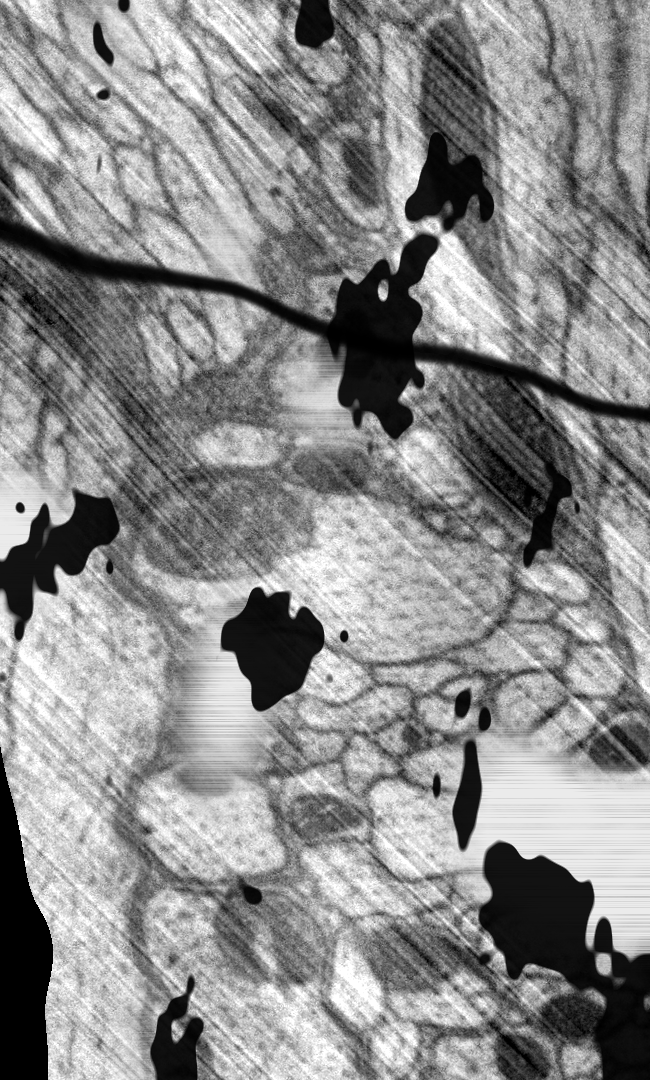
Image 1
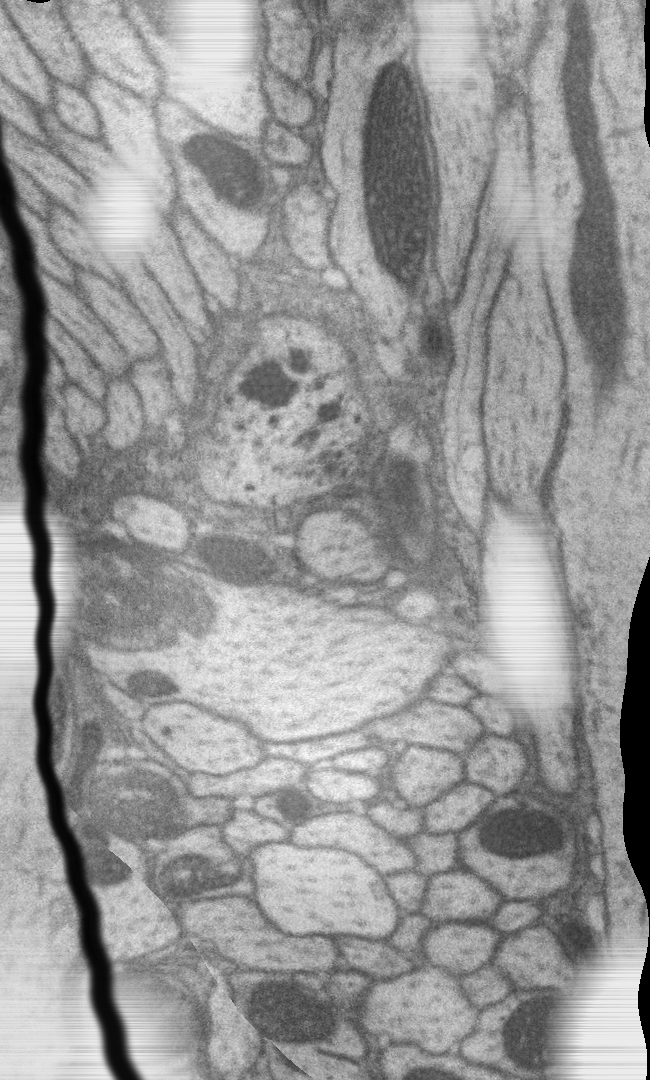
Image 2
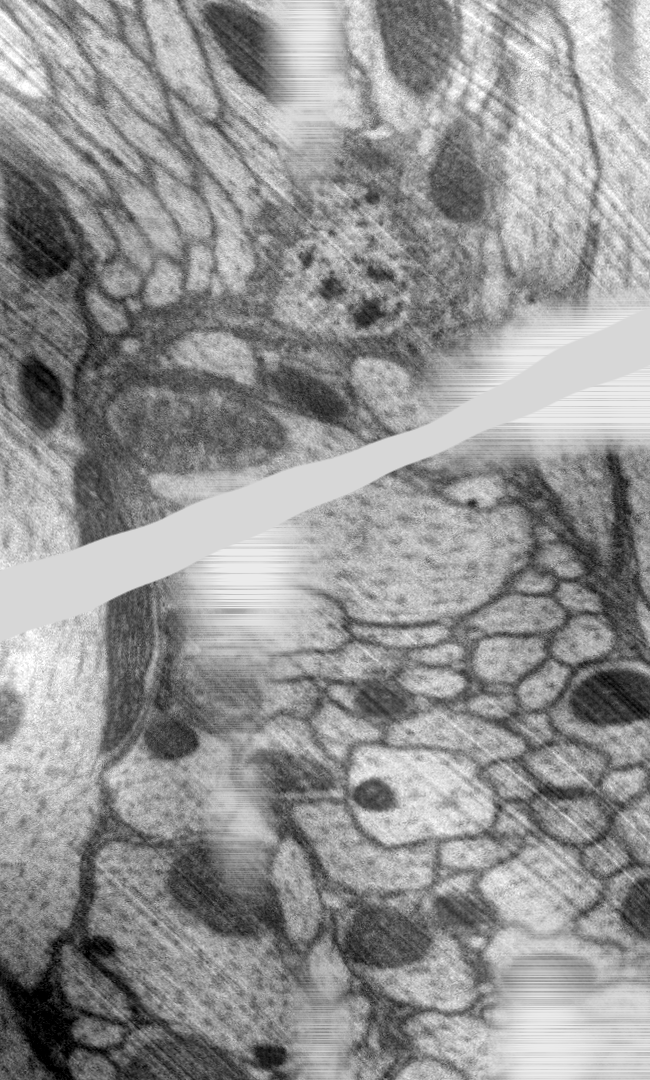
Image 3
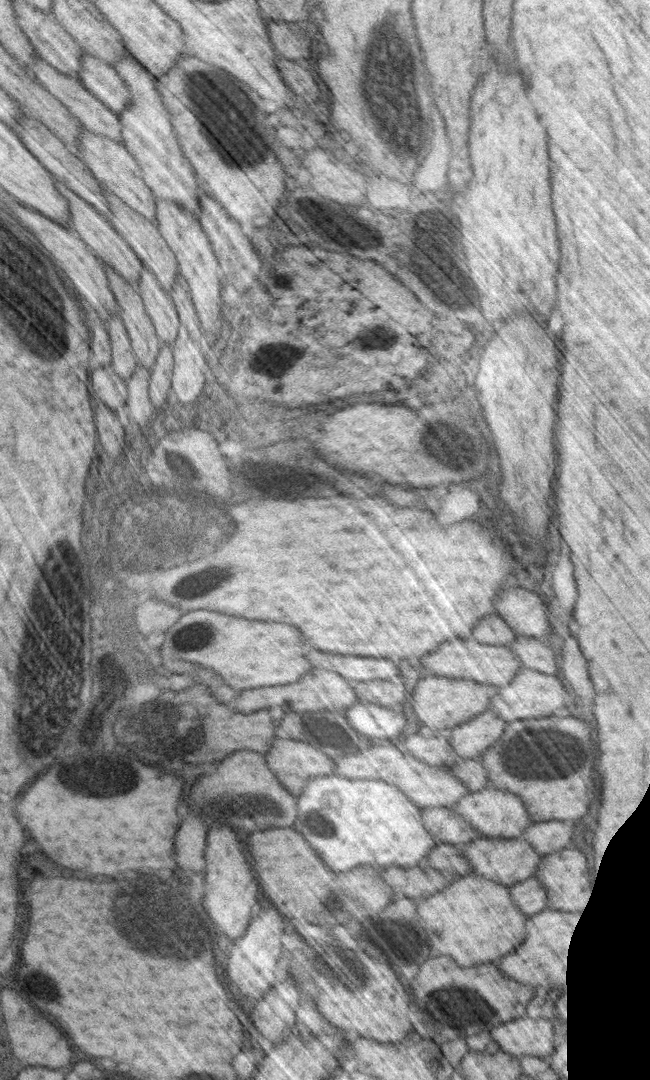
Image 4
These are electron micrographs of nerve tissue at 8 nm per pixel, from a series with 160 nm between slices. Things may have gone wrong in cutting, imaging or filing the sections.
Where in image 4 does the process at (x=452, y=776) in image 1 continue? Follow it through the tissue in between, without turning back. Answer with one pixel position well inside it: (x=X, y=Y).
(x=423, y=785)

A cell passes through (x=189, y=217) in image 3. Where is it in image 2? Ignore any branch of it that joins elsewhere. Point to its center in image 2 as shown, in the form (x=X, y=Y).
(x=111, y=307)

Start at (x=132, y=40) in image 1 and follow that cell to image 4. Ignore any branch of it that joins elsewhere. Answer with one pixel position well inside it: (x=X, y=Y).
(x=99, y=80)

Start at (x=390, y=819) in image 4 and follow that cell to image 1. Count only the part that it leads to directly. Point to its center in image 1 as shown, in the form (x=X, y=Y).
(x=416, y=833)

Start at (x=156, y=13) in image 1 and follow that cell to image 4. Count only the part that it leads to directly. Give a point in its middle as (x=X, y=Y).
(x=146, y=133)

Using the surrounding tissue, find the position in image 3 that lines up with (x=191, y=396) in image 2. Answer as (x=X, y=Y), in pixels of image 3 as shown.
(x=233, y=242)

